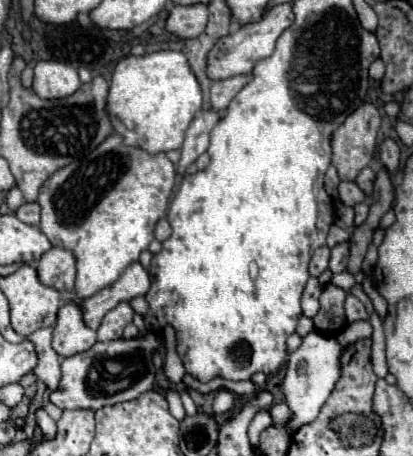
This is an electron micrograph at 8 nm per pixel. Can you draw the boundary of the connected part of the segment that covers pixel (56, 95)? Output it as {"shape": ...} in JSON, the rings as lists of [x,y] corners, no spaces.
{"shape":[[[40,61],[34,67],[34,85],[38,97],[44,99],[62,99],[78,91],[80,87],[78,71],[60,61]]]}

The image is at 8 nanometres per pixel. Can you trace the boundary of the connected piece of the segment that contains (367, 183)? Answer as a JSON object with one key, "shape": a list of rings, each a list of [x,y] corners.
{"shape":[[[366,167],[366,169],[362,169],[362,171],[360,171],[360,175],[356,177],[356,183],[358,183],[358,187],[360,187],[360,189],[364,189],[364,191],[366,191],[366,195],[372,195],[374,179],[376,179],[376,173],[374,173],[370,167]]]}

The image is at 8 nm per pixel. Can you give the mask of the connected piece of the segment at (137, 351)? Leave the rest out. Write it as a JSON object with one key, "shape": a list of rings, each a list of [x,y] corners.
{"shape":[[[154,333],[132,339],[96,341],[84,353],[66,357],[62,361],[62,379],[58,391],[52,391],[50,401],[60,409],[100,409],[122,401],[132,401],[154,389],[152,355],[160,349],[160,339]]]}

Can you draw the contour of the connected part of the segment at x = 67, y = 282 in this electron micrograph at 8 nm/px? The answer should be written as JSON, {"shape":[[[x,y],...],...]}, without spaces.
{"shape":[[[52,247],[38,261],[38,277],[48,287],[58,291],[72,291],[76,277],[74,253],[62,247]]]}

